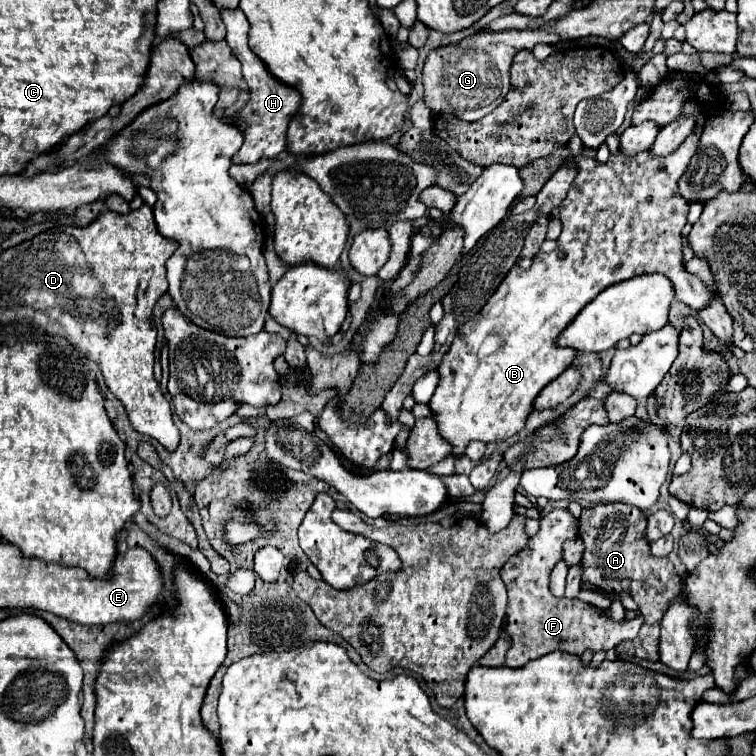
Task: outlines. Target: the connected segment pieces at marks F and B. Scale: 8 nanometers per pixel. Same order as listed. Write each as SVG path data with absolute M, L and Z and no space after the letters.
M552 509L540 519L540 531L530 537L530 545L510 557L502 567L502 579L508 589L506 631L512 637L512 647L506 653L508 667L522 667L532 659L538 659L556 649L582 655L586 649L608 651L618 643L634 639L642 627L642 615L632 621L614 621L606 617L606 609L594 609L580 599L554 597L550 593L550 573L558 561L562 561L564 541L578 535L578 519L568 509Z
M704 123L696 125L686 141L666 157L654 157L650 151L636 153L634 157L616 151L606 163L582 155L576 157L578 177L574 179L568 197L560 205L564 229L558 237L558 247L550 253L536 255L532 267L526 271L512 267L482 311L458 329L448 353L438 367L442 381L430 399L430 409L436 415L440 435L454 445L452 455L462 455L464 447L472 439L490 443L512 437L524 427L524 421L532 411L532 403L540 389L566 371L576 359L576 349L560 347L558 335L606 287L646 273L664 273L672 281L682 303L690 305L692 309L702 309L710 301L710 293L702 281L684 267L682 227L688 223L686 215L690 203L678 193L678 181L686 173L686 167L698 149L698 137L702 135L702 129Z

